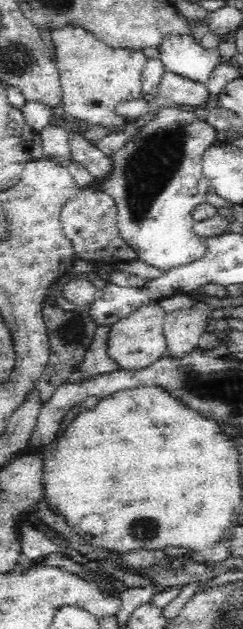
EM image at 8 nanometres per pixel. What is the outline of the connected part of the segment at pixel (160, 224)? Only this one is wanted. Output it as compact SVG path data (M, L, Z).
M168 99L164 105L152 103L152 117L140 121L126 143L112 151L109 168L96 179L98 187L116 200L118 227L122 237L140 255L140 260L153 267L169 271L174 267L194 263L209 255L207 236L194 232L194 211L206 200L209 181L204 176L202 161L218 143L218 129L196 115L196 106L181 105Z

